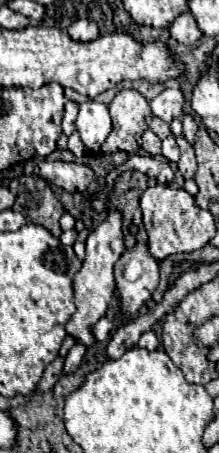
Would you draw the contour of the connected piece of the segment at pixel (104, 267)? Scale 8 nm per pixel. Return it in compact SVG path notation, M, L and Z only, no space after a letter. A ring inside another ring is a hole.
M110 209L106 219L90 233L86 239L86 257L82 263L82 269L74 277L74 297L76 297L76 313L66 325L66 331L74 335L78 341L86 343L88 347L94 343L94 335L90 333L90 327L106 315L108 303L112 301L112 293L116 289L114 283L114 273L112 267L120 259L120 255L126 251L124 245L124 221L122 221L122 211L120 209Z

